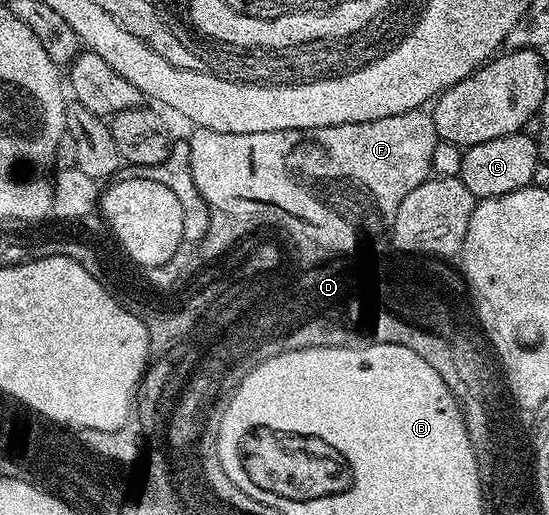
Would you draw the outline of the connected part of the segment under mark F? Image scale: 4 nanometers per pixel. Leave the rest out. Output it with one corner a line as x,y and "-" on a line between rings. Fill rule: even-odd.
425,110
400,112
387,118
332,124
322,128
263,130
243,134
198,127
192,131
187,136
191,146
191,174
195,178
195,186
199,186
199,194
203,194
211,208
216,205
221,205
221,208
299,208
299,216
313,220
313,228
319,226
321,243
334,246
335,254
353,254
361,248
360,242
355,242
355,246
351,244
351,230
341,220
323,210
331,208
323,198
335,198
335,178
359,178
379,194
383,208
399,208
403,198
407,198
415,186
430,179
433,171
431,154
435,154
438,142
433,117

